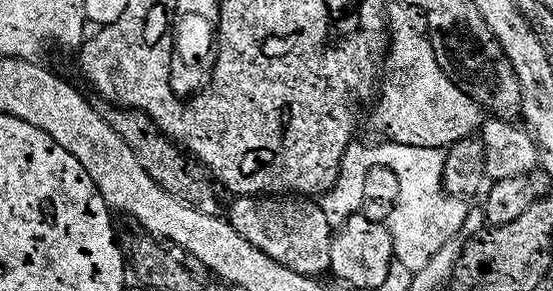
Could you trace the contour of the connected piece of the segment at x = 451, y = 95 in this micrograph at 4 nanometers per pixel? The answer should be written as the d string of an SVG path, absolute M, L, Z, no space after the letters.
M401 18L397 23L397 27L393 32L393 39L389 44L389 68L391 64L391 73L387 76L387 85L383 88L383 97L380 98L375 113L371 113L369 116L369 124L379 124L379 134L384 139L402 146L444 151L455 143L470 138L480 131L479 110L481 108L475 96L466 87L463 87L464 89L458 88L451 81L451 76L443 69L443 64L439 61L439 56L435 53L430 38L422 36L417 29L418 27L415 24L409 23L404 18Z

